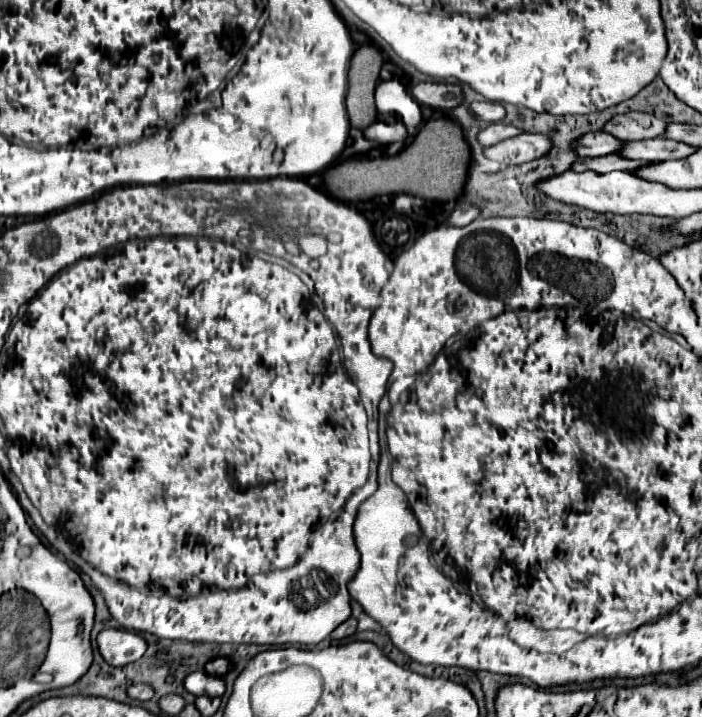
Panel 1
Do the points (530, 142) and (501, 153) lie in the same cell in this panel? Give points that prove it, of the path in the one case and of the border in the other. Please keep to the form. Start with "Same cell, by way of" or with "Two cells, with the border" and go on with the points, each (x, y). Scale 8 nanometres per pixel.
Same cell, by way of (516, 143)

